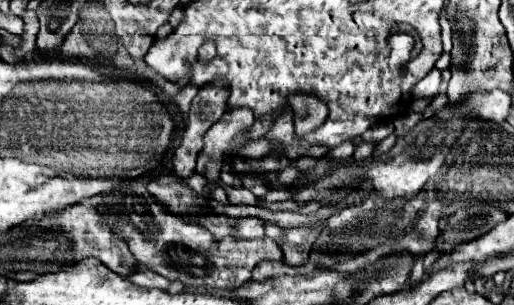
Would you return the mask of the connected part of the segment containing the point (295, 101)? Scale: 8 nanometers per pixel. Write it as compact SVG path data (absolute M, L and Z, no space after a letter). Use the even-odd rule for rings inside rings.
M296 95L288 98L289 104L294 110L294 128L296 128L296 136L304 136L312 130L316 130L324 120L324 108L326 104L322 100L318 100L312 95Z

